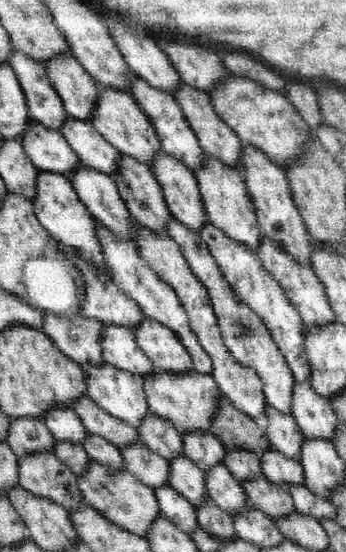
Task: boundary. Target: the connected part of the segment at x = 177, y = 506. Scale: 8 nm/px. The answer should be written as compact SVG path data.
M165 484L161 488L153 488L159 508L173 524L185 531L188 535L193 534L200 524L197 520L197 511L194 504L191 504L178 490L170 484Z

